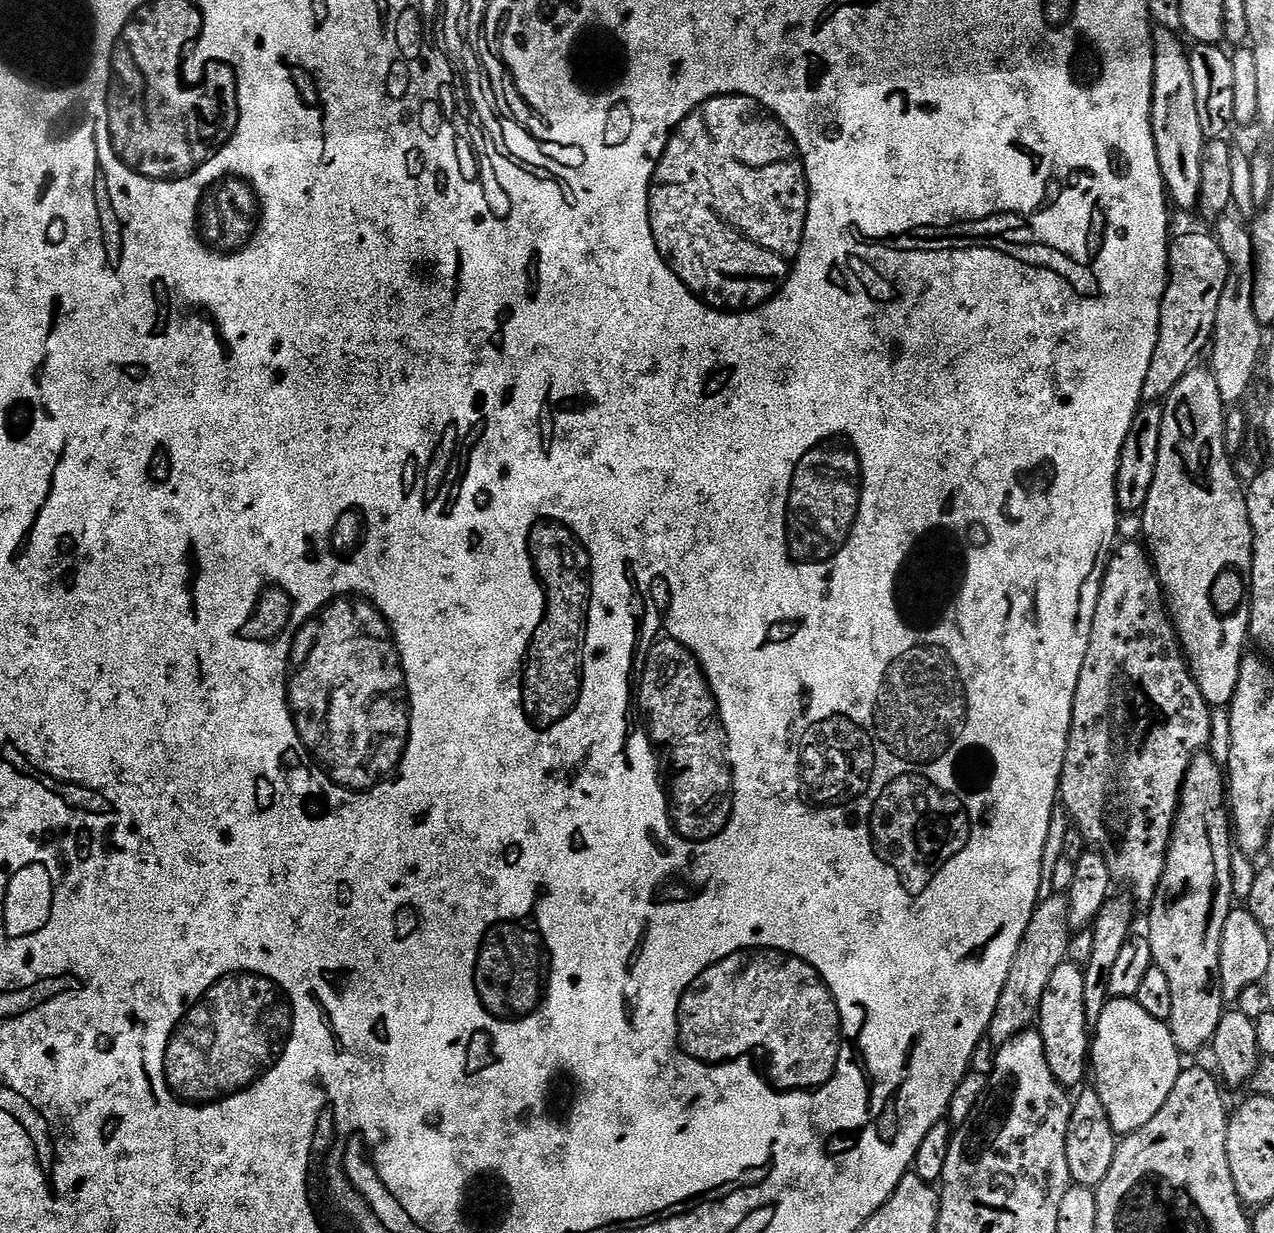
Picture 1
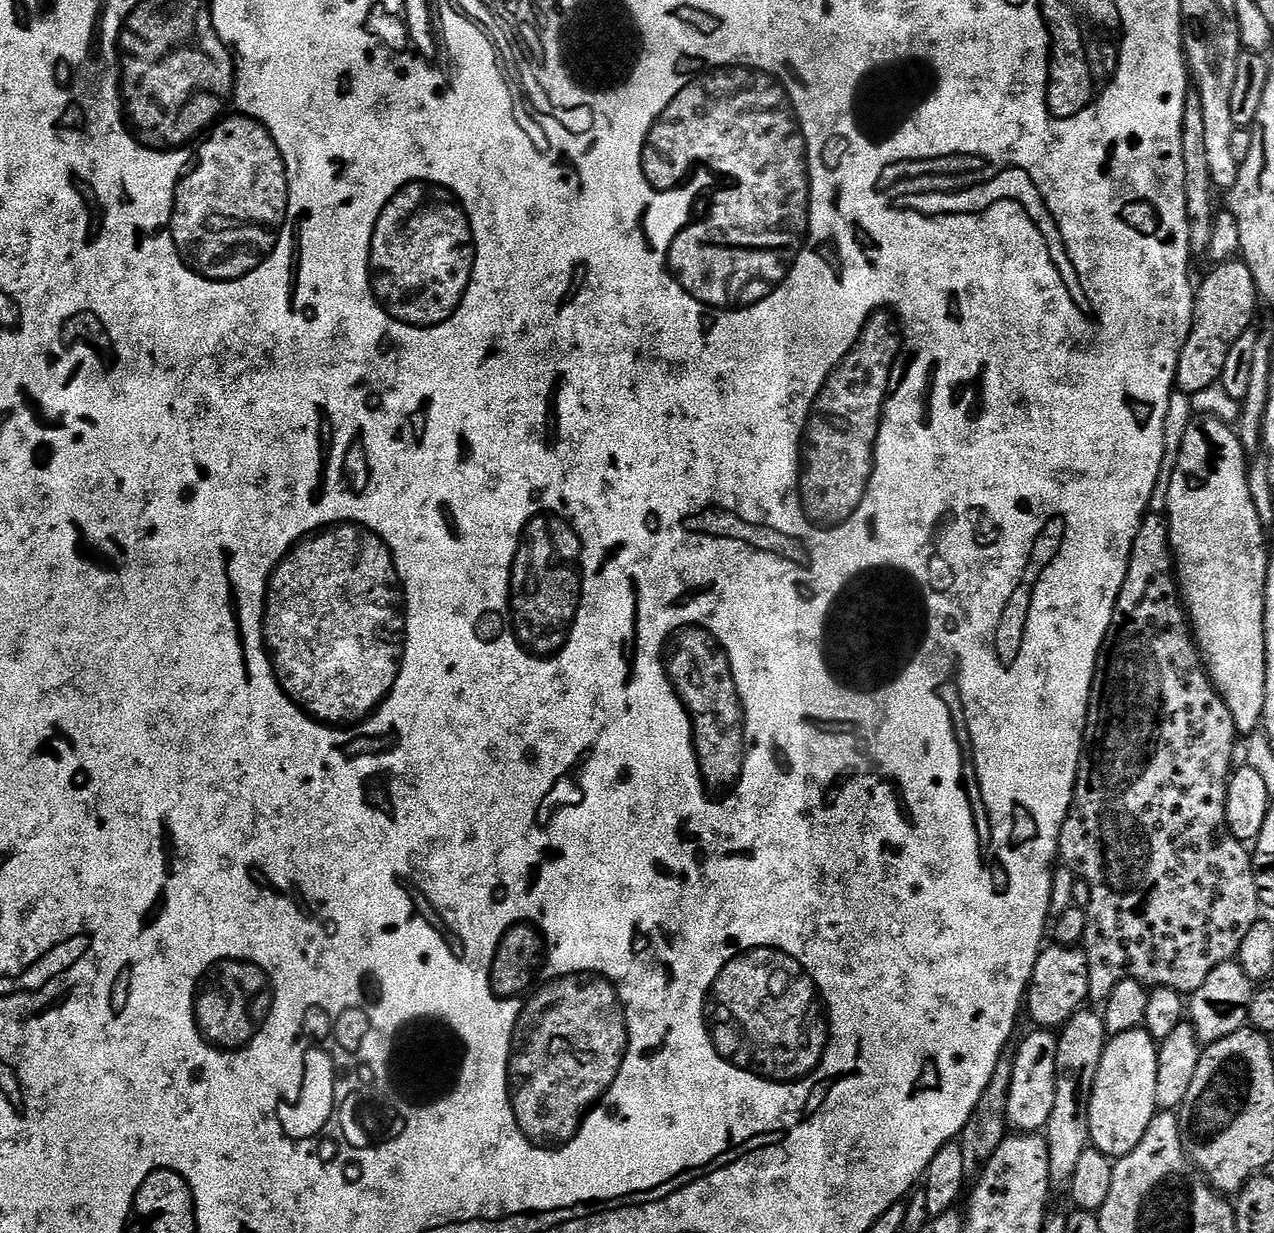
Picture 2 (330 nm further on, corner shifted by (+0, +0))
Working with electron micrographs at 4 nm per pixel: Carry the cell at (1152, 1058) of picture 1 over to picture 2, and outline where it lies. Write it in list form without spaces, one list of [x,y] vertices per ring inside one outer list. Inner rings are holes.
[[[1143,1027],[1126,1030],[1126,1034],[1111,1037],[1104,1048],[1094,1090],[1090,1098],[1091,1147],[1109,1158],[1125,1156],[1138,1142],[1156,1117],[1156,1083],[1158,1082],[1158,1044]]]

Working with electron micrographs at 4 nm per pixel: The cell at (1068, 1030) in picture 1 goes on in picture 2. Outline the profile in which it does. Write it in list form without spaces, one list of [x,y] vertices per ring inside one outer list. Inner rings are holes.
[[[1032,1030],[1032,1033],[1016,1048],[1016,1056],[1011,1057],[1012,1081],[1008,1099],[1008,1122],[1017,1133],[1036,1134],[1047,1129],[1048,1119],[1054,1111],[1056,1093],[1056,1063],[1058,1062],[1058,1036],[1052,1030]]]

